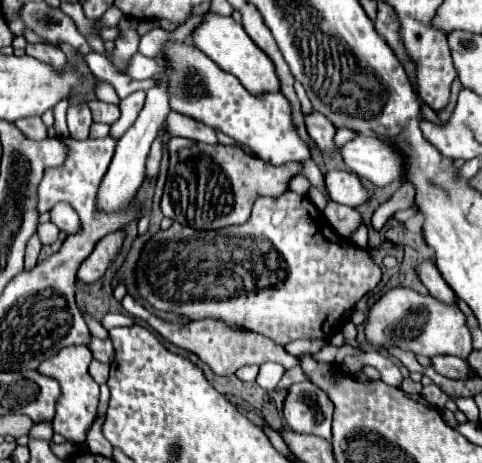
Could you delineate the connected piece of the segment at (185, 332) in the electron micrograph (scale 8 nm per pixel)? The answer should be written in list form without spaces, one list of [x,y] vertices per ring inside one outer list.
[[[125,295],[123,309],[129,315],[147,321],[163,339],[175,343],[181,349],[187,349],[187,351],[195,353],[203,363],[207,363],[213,369],[215,375],[233,375],[239,367],[245,367],[245,365],[263,365],[267,361],[275,361],[275,363],[279,363],[279,365],[283,365],[287,369],[301,365],[301,359],[295,357],[295,355],[289,355],[285,351],[285,347],[281,347],[281,345],[273,343],[269,337],[263,337],[261,333],[255,333],[255,331],[249,331],[249,329],[225,325],[223,321],[215,321],[215,319],[189,321],[187,325],[185,323],[161,321],[161,319],[153,317],[153,313],[149,313],[143,305],[139,305],[131,295]]]

